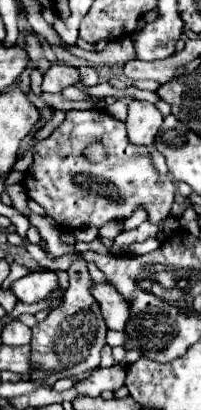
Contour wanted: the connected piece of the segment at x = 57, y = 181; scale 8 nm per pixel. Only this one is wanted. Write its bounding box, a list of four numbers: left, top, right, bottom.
[22,110,176,230]

